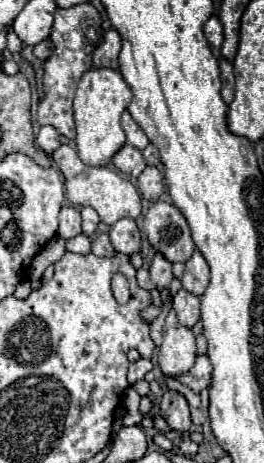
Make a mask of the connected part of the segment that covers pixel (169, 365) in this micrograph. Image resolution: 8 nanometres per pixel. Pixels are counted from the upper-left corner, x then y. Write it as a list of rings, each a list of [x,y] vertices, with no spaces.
[[[175,312],[167,314],[163,326],[163,344],[159,346],[159,366],[165,376],[177,378],[193,368],[197,358],[195,334],[177,322]]]

